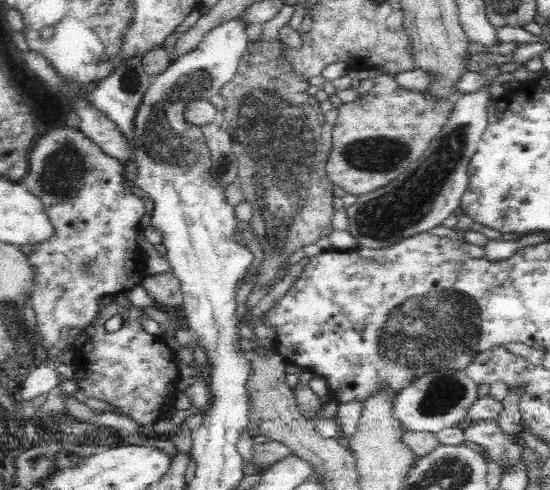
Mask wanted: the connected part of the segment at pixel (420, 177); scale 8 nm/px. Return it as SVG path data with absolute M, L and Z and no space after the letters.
M489 87L479 89L472 93L465 93L454 104L450 112L448 122L443 126L439 135L431 140L427 151L415 160L398 178L395 178L373 190L373 192L357 196L355 202L348 207L347 221L348 231L353 235L356 247L369 249L387 248L400 244L403 240L411 238L421 232L427 232L431 228L440 226L445 218L453 215L453 212L460 207L460 198L463 196L468 185L468 167L482 135L488 126L488 106L491 96Z

